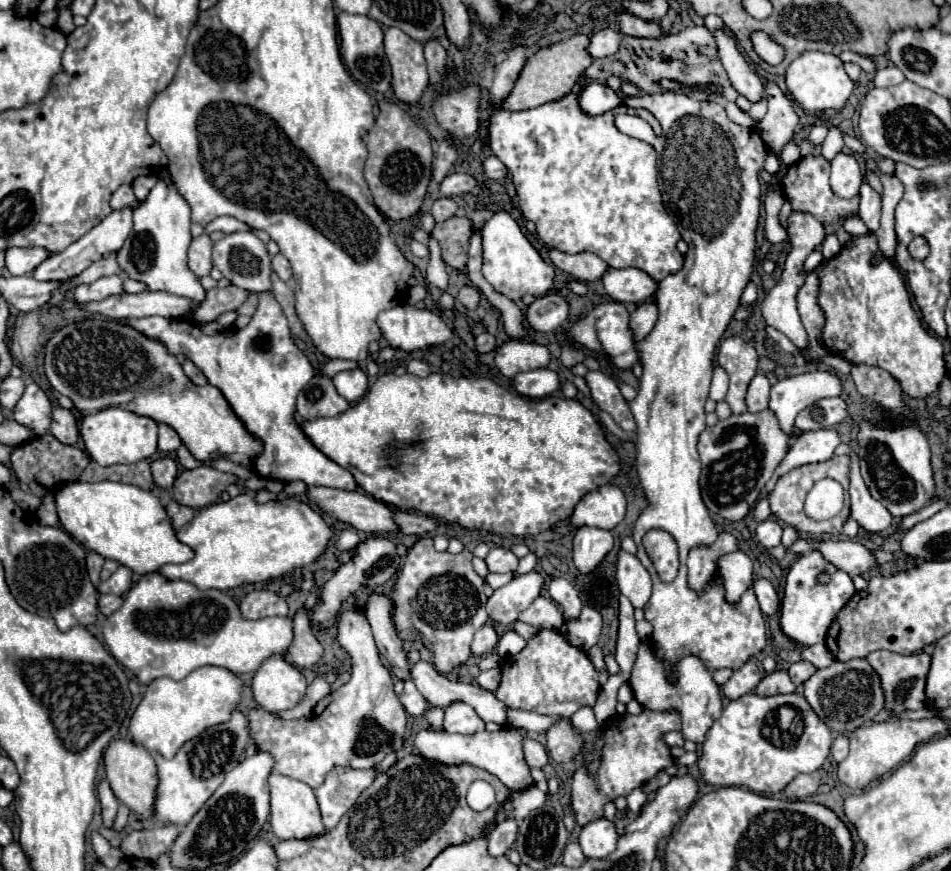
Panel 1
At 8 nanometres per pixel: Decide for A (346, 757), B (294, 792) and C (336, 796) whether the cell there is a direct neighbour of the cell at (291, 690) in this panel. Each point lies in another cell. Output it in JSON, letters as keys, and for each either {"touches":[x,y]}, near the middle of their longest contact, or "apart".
{"A":{"touches":[265,709]},"B":"apart","C":"apart"}

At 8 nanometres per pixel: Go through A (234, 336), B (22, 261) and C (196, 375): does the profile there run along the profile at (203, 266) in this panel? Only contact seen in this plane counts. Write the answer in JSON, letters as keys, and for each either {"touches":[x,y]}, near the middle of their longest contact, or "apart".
{"A":"apart","B":"apart","C":"apart"}

